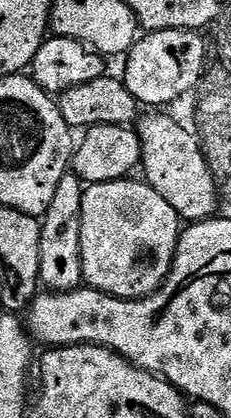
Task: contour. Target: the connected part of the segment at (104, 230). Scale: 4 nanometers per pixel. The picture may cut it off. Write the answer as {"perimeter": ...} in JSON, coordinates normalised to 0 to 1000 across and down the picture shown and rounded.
{"perimeter":[[[550,426],[450,435],[446,440],[385,443],[359,457],[355,519],[346,522],[346,598],[355,600],[359,672],[394,689],[463,699],[472,708],[515,708],[528,718],[597,718],[615,708],[654,708],[710,677],[719,660],[736,653],[736,639],[771,596],[771,569],[779,562],[779,519],[771,507],[745,502],[745,493],[727,493],[727,483],[710,483],[710,474],[693,474],[693,464],[675,464],[675,455],[654,440],[636,440],[610,428],[597,428],[602,433],[580,428]]]}

